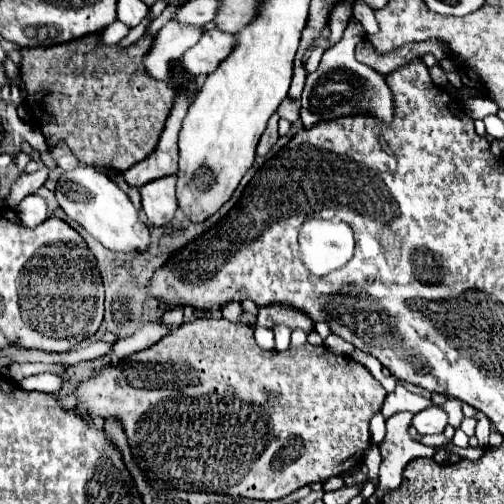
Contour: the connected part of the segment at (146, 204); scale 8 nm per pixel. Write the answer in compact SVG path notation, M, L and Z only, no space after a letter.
M174 175L142 185L140 195L142 195L142 209L144 209L150 225L162 227L172 221L172 217L178 209Z

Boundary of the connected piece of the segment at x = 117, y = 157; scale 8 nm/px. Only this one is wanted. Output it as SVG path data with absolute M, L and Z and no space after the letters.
M94 37L54 47L22 49L20 71L30 93L26 107L50 145L64 139L80 163L126 171L154 151L172 109L174 93L178 89L194 93L194 77L186 75L180 65L172 65L174 81L170 85L146 77L138 69L138 57L150 47L150 37L142 37L126 49L94 45Z

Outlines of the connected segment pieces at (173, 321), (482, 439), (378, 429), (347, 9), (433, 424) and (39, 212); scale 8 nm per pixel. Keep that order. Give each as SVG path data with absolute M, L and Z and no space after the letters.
M176 307L176 309L168 309L160 319L158 323L166 325L168 329L174 329L174 327L180 327L184 323L184 313L182 313L182 307Z
M482 416L476 424L475 435L478 439L478 444L485 449L489 445L489 436L491 431L491 422L486 416Z
M378 412L370 420L369 431L372 444L379 445L383 441L386 434L385 421L381 412Z
M340 1L334 7L334 11L330 15L330 21L328 21L328 27L330 27L328 43L330 43L330 47L336 45L342 39L342 33L344 33L350 19L352 19L352 1Z
M432 405L432 407L416 413L412 419L412 427L422 435L444 433L446 425L448 425L448 413L438 405Z
M28 195L28 197L24 197L24 199L18 203L16 213L18 213L22 225L24 225L24 227L30 227L30 229L48 219L46 201L44 201L42 197L38 197L38 195Z

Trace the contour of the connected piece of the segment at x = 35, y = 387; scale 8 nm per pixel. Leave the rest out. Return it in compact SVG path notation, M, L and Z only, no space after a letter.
M40 373L40 375L34 375L34 377L26 377L18 383L22 389L26 391L44 391L44 393L52 393L52 391L58 391L60 385L62 385L62 379L54 373Z

